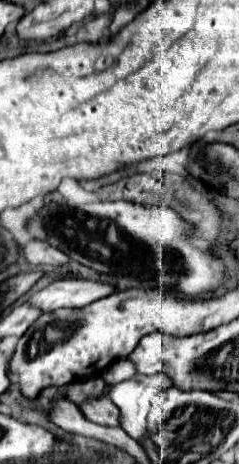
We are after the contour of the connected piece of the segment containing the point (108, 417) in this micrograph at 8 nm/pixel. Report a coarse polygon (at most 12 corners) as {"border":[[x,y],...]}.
{"border":[[109,389],[89,399],[79,411],[93,423],[117,427],[119,409]]}

